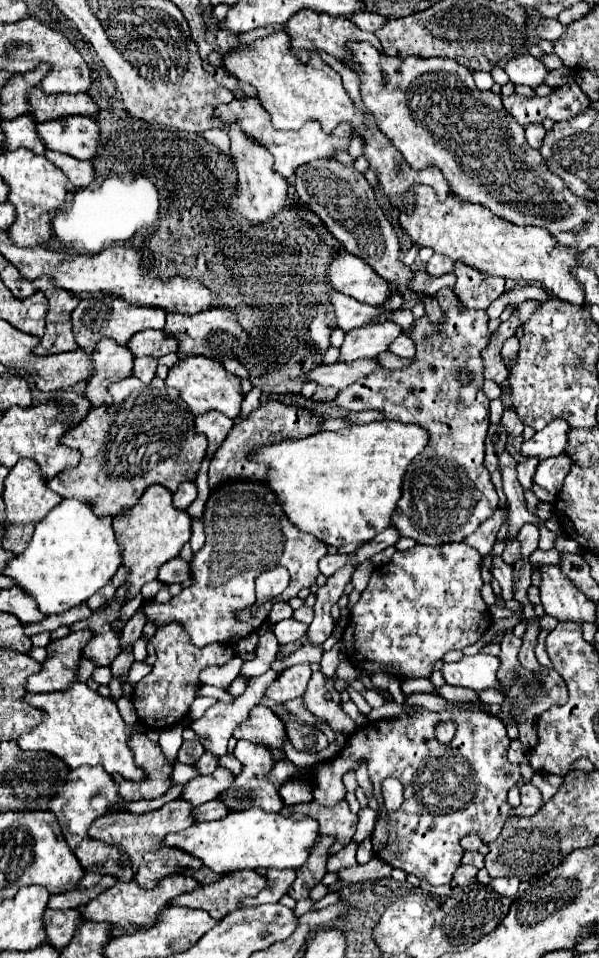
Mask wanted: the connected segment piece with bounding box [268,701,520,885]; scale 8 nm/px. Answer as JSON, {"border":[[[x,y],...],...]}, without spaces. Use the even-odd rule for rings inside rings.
{"border":[[[476,701],[472,709],[460,709],[456,703],[448,703],[444,711],[414,707],[412,715],[402,713],[394,719],[358,725],[334,759],[304,769],[292,765],[288,759],[278,761],[268,773],[268,781],[282,787],[296,777],[308,779],[312,783],[314,801],[332,807],[346,797],[342,783],[344,773],[356,771],[360,761],[366,761],[378,805],[384,803],[380,791],[382,781],[396,777],[404,787],[404,803],[396,811],[378,813],[374,825],[374,855],[392,869],[414,873],[432,885],[444,885],[452,881],[460,865],[460,837],[464,833],[478,833],[484,843],[490,843],[498,837],[504,821],[514,813],[506,795],[520,779],[520,769],[506,759],[508,745],[506,727],[496,715],[484,711],[480,701]],[[444,721],[456,725],[456,735],[448,745],[438,743],[434,735],[436,725]]]}

